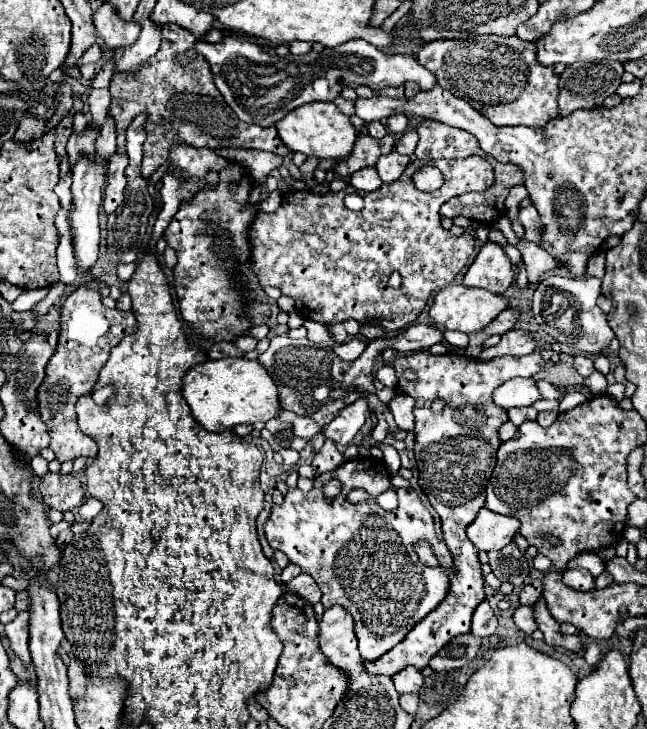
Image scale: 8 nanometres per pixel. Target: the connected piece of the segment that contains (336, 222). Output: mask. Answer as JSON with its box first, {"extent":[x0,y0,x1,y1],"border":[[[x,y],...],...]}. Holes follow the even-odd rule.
{"extent":[249,156,493,332],"border":[[[469,156],[463,160],[413,160],[407,164],[401,180],[391,184],[383,184],[377,192],[361,194],[365,200],[363,210],[351,212],[347,210],[343,198],[355,192],[347,186],[341,192],[315,194],[311,190],[291,190],[283,194],[283,202],[275,212],[257,210],[251,226],[249,226],[249,244],[251,244],[251,268],[257,274],[261,288],[275,286],[281,294],[295,300],[295,310],[301,318],[309,318],[321,324],[337,324],[341,320],[357,320],[359,324],[381,326],[387,332],[395,332],[413,324],[423,308],[431,292],[449,286],[461,268],[467,264],[473,254],[475,238],[471,234],[453,236],[439,222],[439,206],[453,196],[461,196],[465,192],[483,192],[493,184],[493,168],[481,156]],[[431,164],[439,168],[445,176],[445,184],[435,192],[419,192],[411,176],[417,168]],[[393,272],[401,274],[401,286],[391,288],[387,284]]]}

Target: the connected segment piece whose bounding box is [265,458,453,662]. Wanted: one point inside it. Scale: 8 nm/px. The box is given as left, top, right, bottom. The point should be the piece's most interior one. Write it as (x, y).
(363, 558)

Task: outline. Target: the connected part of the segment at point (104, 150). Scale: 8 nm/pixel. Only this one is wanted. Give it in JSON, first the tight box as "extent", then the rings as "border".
{"extent":[95,112,117,160],"border":[[[107,112],[107,120],[105,120],[103,128],[101,128],[101,136],[95,142],[95,148],[97,148],[99,160],[109,160],[109,156],[117,148],[117,142],[115,142],[115,120],[113,120],[113,116],[109,112]]]}

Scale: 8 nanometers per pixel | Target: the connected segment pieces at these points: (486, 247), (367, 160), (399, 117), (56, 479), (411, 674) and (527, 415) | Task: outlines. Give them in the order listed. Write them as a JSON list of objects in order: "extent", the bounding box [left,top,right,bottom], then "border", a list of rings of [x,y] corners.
[{"extent":[463,242,515,294],"border":[[[485,242],[477,258],[465,272],[463,284],[503,294],[513,284],[513,276],[515,276],[513,264],[503,252],[503,248],[495,242]]]},{"extent":[333,134,395,178],"border":[[[391,134],[383,136],[381,140],[371,138],[371,136],[359,136],[355,142],[355,148],[351,152],[349,158],[341,160],[333,170],[337,176],[341,178],[349,178],[353,172],[367,168],[367,166],[375,166],[375,162],[379,160],[379,156],[389,154],[395,146],[395,138]]]},{"extent":[387,114,409,134],"border":[[[393,114],[387,118],[387,128],[393,134],[403,134],[409,126],[409,118],[405,114]]]},{"extent":[39,472,85,512],"border":[[[47,472],[41,478],[39,490],[41,490],[43,502],[49,508],[59,508],[63,512],[79,506],[83,502],[83,494],[85,494],[77,476],[73,476],[73,474],[61,476],[61,474],[53,474],[53,472]]]},{"extent":[393,666,423,694],"border":[[[407,666],[403,668],[401,672],[393,674],[393,684],[395,684],[395,690],[399,694],[405,694],[405,692],[419,692],[421,684],[423,684],[423,674],[413,668],[413,666]]]},{"extent":[509,408,537,426],"border":[[[511,408],[509,412],[509,420],[515,426],[521,426],[525,420],[535,420],[537,418],[537,410],[535,408]]]}]

